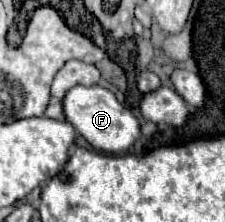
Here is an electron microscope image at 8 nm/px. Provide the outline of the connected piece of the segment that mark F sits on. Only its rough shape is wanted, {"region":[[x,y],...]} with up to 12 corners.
{"region":[[74,86],[66,120],[96,150],[124,154],[138,118],[104,86]]}

